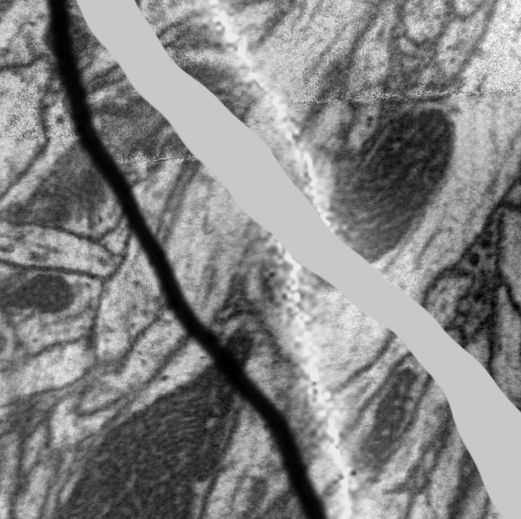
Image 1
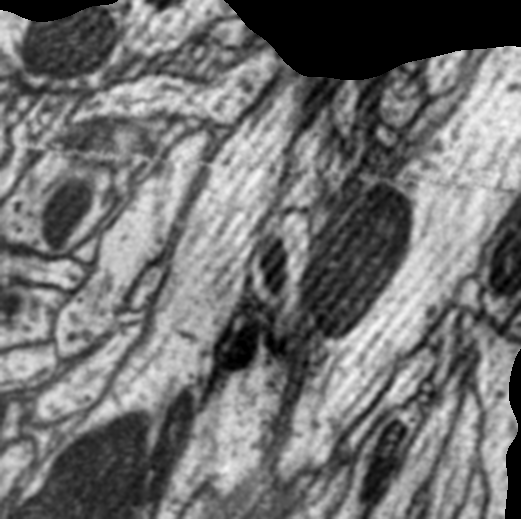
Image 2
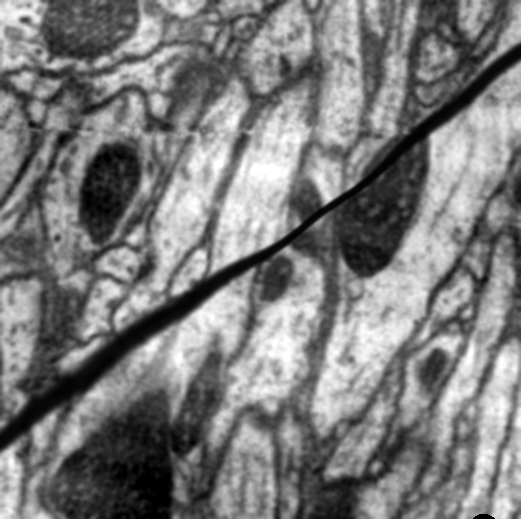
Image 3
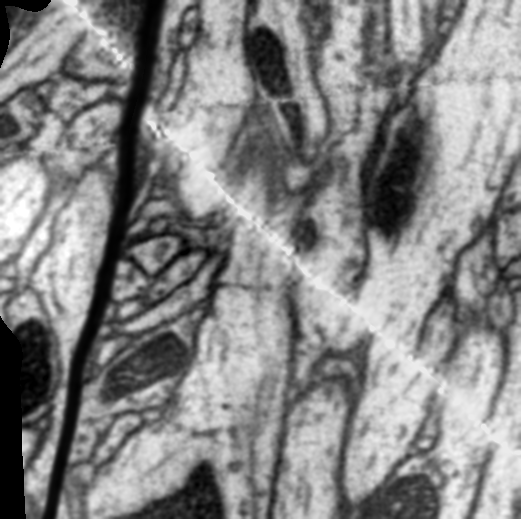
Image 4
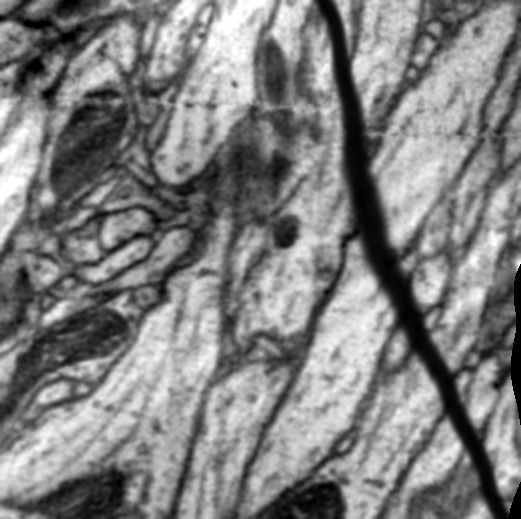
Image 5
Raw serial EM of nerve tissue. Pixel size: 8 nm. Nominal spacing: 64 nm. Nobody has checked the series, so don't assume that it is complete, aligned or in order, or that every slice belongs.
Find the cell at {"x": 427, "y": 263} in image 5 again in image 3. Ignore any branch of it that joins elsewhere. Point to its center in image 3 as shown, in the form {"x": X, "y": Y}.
{"x": 459, "y": 290}

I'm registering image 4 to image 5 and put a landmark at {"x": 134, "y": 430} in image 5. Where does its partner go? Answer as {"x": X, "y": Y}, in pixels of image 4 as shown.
{"x": 216, "y": 450}

